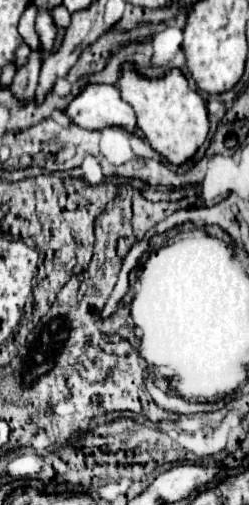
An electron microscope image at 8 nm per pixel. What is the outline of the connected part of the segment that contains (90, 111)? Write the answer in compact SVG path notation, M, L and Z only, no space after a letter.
M87 85L79 97L75 97L65 113L79 127L101 131L105 127L121 127L143 137L137 129L137 117L129 103L121 99L121 93L113 85Z

